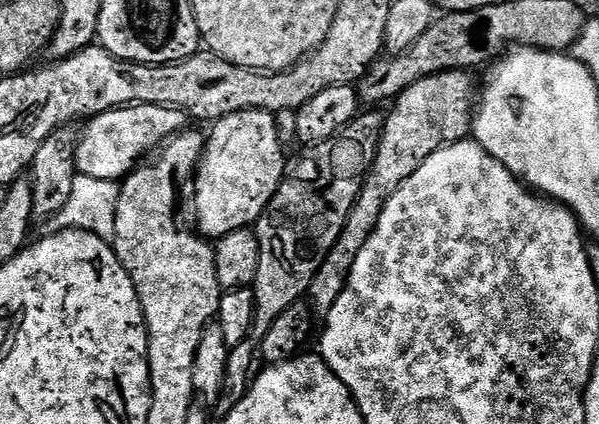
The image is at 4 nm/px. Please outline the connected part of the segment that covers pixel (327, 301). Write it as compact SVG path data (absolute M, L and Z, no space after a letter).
M443 70L441 74L426 76L410 84L406 92L391 103L392 111L387 111L376 159L364 178L358 200L354 200L354 208L350 208L342 236L334 240L334 248L330 248L326 260L322 260L322 268L318 268L318 276L314 276L308 289L306 298L313 315L327 316L336 303L336 297L344 291L354 260L362 244L366 244L374 232L388 198L394 196L401 184L414 176L414 172L418 172L418 168L427 158L434 156L434 152L469 137L474 117L472 76L467 70Z

